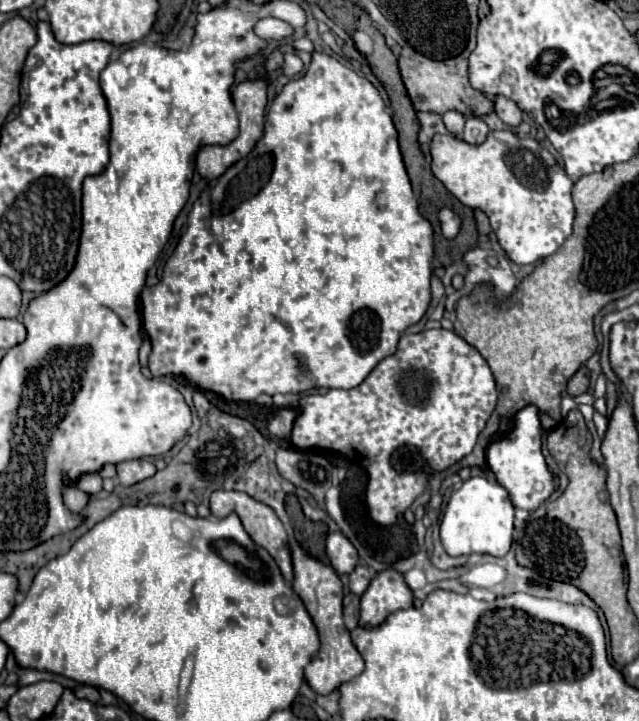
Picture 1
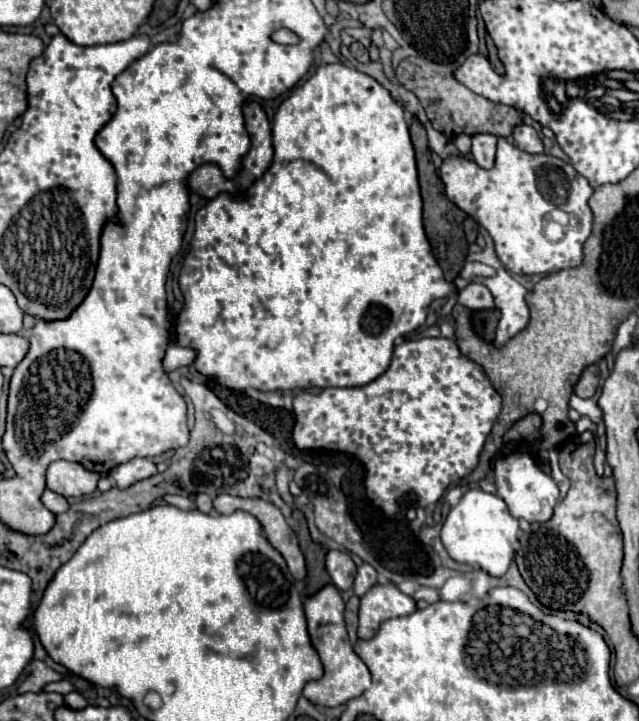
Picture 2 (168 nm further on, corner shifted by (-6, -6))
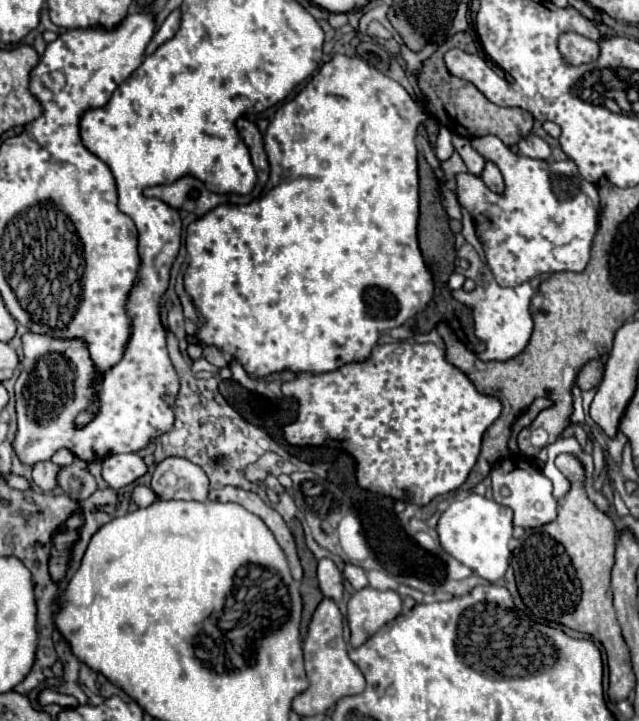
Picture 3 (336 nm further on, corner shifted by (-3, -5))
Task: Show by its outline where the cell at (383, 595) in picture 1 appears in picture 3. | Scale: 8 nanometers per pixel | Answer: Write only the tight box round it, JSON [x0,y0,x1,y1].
[347,587,403,645]

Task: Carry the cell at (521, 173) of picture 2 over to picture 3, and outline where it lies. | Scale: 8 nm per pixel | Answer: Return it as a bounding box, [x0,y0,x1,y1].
[457,135,599,287]

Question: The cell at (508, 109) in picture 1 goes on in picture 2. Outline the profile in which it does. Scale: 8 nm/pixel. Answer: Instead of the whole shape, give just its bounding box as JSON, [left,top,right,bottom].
[512,124,544,154]

